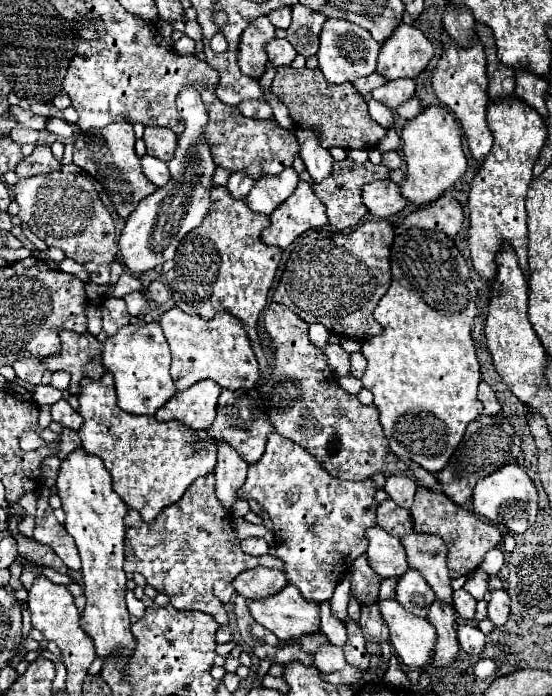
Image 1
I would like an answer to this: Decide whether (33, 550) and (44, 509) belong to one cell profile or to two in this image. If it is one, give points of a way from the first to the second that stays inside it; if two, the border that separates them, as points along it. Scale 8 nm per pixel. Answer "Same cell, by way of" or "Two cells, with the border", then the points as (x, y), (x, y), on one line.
Two cells, with the border (34, 538), (39, 543), (51, 547), (70, 570)

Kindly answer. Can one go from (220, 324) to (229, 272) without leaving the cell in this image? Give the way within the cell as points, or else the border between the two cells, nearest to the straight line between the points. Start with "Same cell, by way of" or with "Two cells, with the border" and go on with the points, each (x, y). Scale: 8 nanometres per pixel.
Two cells, with the border (183, 310), (188, 314), (199, 314), (200, 318), (205, 319), (212, 319), (215, 311), (229, 311), (235, 319), (239, 319), (243, 324), (253, 347)

